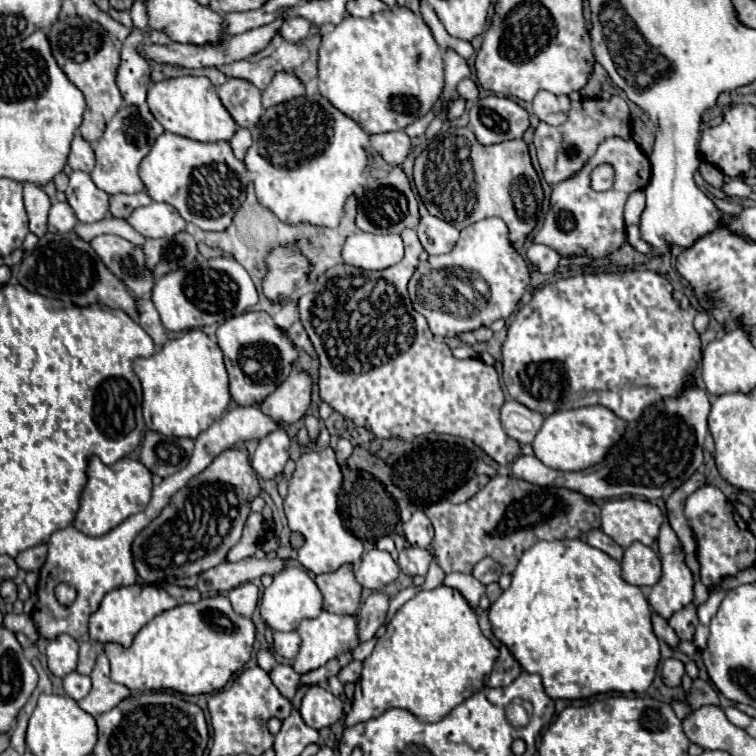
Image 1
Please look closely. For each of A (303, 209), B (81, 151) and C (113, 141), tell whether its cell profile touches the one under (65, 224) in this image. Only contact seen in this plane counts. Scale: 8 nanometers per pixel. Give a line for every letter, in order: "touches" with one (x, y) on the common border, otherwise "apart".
A: apart
B: apart
C: apart

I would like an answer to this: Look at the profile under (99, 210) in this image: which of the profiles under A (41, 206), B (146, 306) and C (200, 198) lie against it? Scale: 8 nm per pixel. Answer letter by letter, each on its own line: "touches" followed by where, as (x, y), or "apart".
A: apart
B: apart
C: apart

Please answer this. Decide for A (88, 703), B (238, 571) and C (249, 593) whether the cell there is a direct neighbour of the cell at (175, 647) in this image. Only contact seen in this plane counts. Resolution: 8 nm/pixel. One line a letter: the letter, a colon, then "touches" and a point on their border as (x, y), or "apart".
A: touches (109, 673)
B: touches (215, 592)
C: touches (234, 609)

